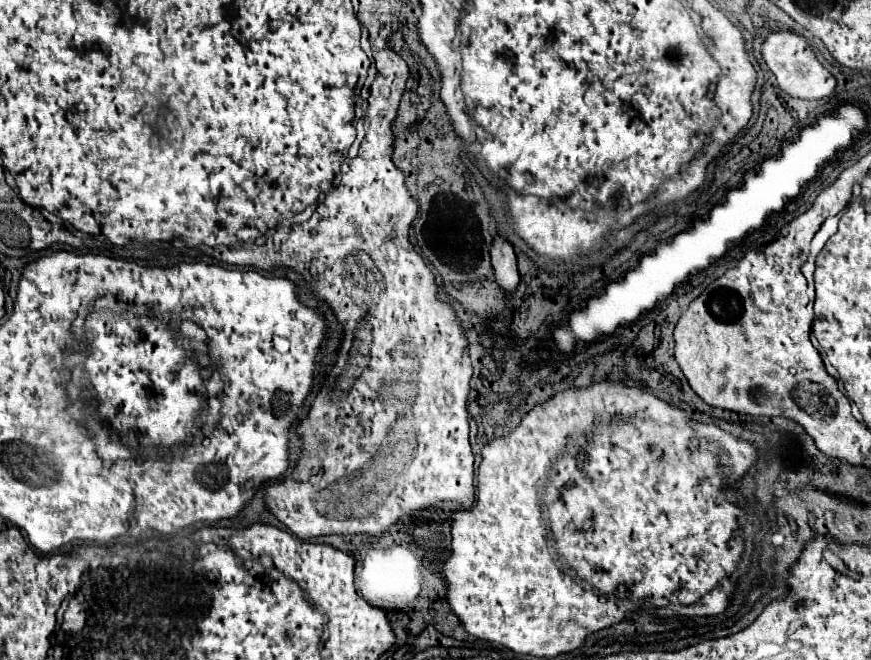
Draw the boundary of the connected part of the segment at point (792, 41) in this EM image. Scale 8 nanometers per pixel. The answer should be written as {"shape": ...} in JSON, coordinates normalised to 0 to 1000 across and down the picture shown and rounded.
{"shape":[[[894,47],[885,50],[876,65],[876,89],[881,102],[892,117],[894,132],[906,141],[908,147],[920,150],[945,150],[954,144],[961,135],[961,120],[938,92],[933,74],[927,68],[927,62],[908,47]]]}

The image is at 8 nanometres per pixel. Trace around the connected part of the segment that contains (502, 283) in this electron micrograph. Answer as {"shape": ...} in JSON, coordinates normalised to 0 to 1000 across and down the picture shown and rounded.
{"shape":[[[568,359],[564,374],[564,402],[568,414],[568,429],[582,444],[591,441],[591,435],[596,432],[596,411],[591,392],[594,389],[589,383],[589,374],[580,362]]]}

